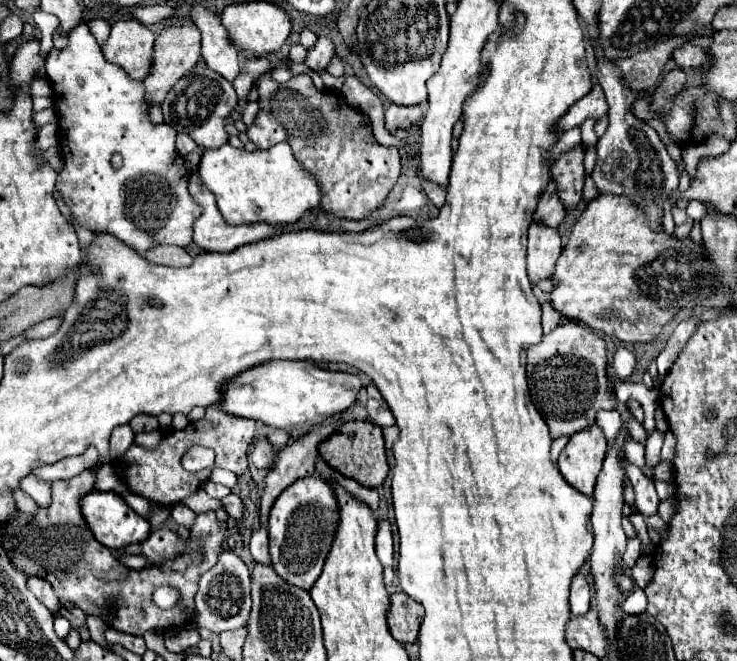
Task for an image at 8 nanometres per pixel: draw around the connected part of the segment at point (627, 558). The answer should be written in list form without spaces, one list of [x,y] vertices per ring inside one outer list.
[[[634,537],[634,539],[628,539],[628,547],[626,547],[626,553],[624,553],[624,563],[626,567],[634,567],[636,561],[640,557],[640,539]]]

